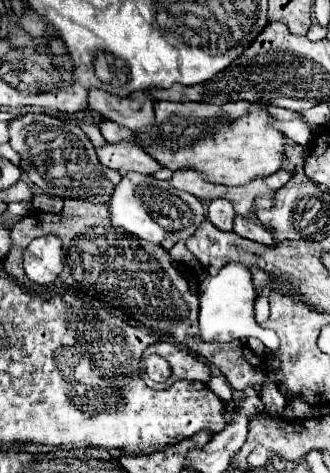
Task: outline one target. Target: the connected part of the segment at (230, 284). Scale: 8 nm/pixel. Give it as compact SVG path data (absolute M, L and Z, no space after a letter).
M228 263L218 275L204 275L198 287L198 297L200 297L200 315L198 315L198 335L202 341L206 343L228 343L234 339L248 339L248 337L256 337L271 351L274 356L272 359L272 371L276 375L276 383L280 385L280 356L278 355L279 339L272 330L262 329L256 321L254 321L254 287L252 287L252 275L248 271L248 267L238 265L238 263Z

